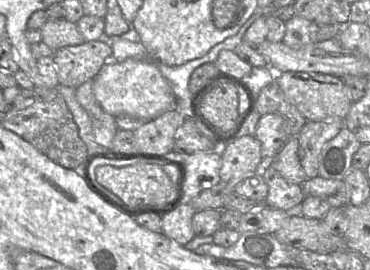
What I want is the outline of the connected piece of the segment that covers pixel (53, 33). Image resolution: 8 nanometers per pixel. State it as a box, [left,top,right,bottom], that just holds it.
[40,18,85,51]

